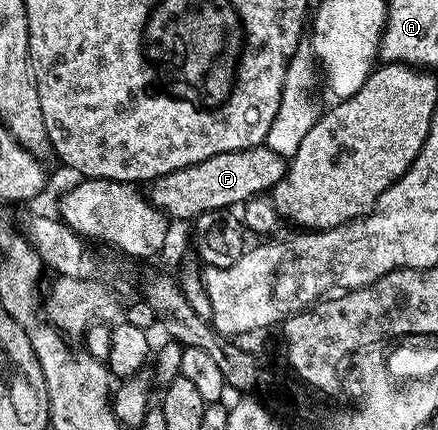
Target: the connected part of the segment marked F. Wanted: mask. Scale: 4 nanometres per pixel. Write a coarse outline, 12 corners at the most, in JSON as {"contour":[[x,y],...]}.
{"contour":[[224,152],[152,181],[147,199],[174,221],[268,193],[286,157]]}

